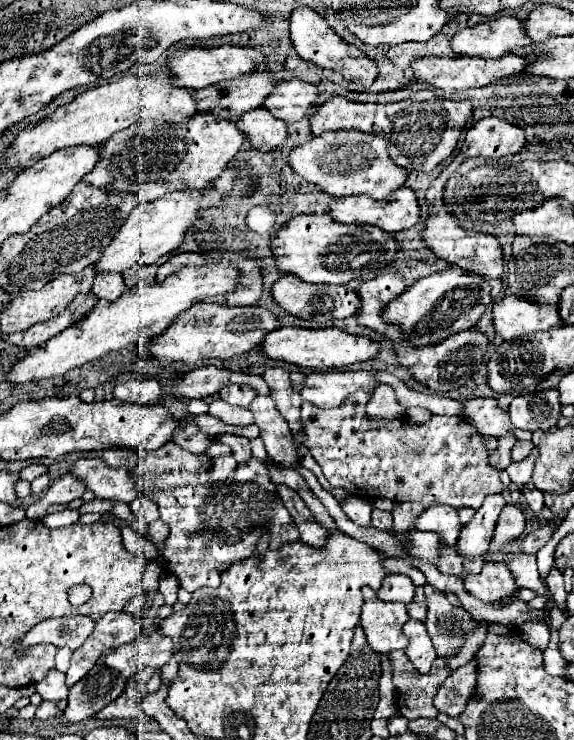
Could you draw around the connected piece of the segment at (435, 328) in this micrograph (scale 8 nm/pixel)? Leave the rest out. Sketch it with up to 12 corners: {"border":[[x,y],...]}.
{"border":[[448,266],[382,308],[412,348],[470,330],[500,280]]}

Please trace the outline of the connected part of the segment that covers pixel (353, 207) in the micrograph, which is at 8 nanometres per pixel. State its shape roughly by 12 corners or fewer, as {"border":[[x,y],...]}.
{"border":[[402,186],[388,200],[334,198],[340,224],[400,232],[420,218],[416,194]]}

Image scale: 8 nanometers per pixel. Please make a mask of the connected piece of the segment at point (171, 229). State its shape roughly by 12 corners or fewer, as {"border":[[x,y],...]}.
{"border":[[226,168],[208,192],[136,206],[94,264],[126,272],[174,252],[200,208],[232,190]]}

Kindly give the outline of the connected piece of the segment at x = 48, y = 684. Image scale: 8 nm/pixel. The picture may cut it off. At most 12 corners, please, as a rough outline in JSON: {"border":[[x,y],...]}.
{"border":[[54,670],[36,684],[42,700],[66,700],[64,674]]}

